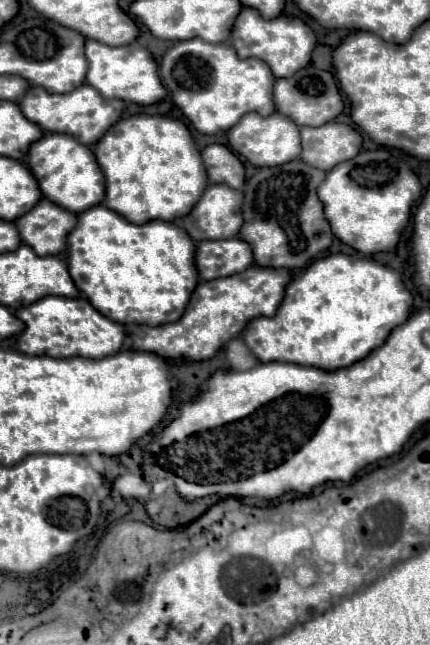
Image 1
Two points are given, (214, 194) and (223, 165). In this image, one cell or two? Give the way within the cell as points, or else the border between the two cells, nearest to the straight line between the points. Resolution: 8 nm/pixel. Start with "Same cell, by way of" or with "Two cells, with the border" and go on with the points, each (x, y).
Two cells, with the border (209, 183), (225, 184), (229, 185), (230, 188), (242, 190)

